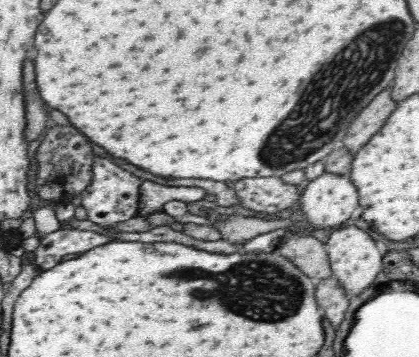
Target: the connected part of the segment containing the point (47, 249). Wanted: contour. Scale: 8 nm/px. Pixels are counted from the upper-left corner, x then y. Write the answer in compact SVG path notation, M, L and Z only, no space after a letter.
M57 230L41 238L34 251L35 265L42 271L49 271L63 263L67 255L84 254L94 247L106 244L109 237L84 230Z

